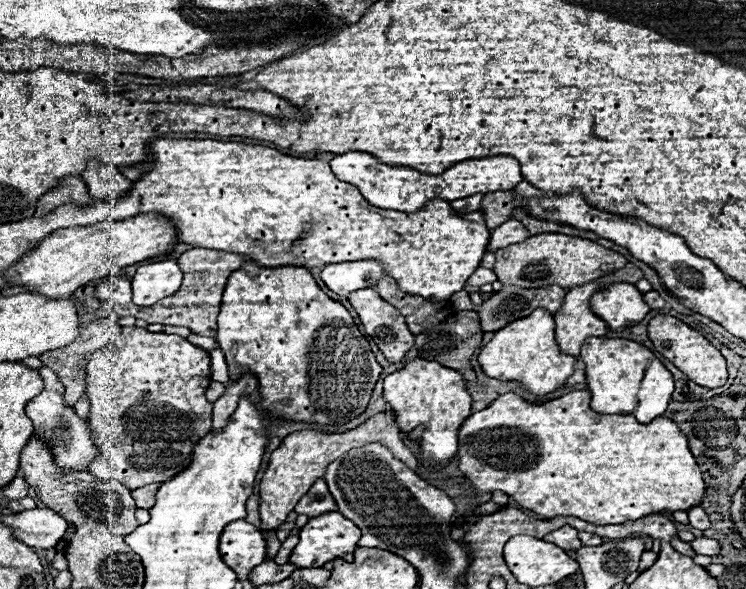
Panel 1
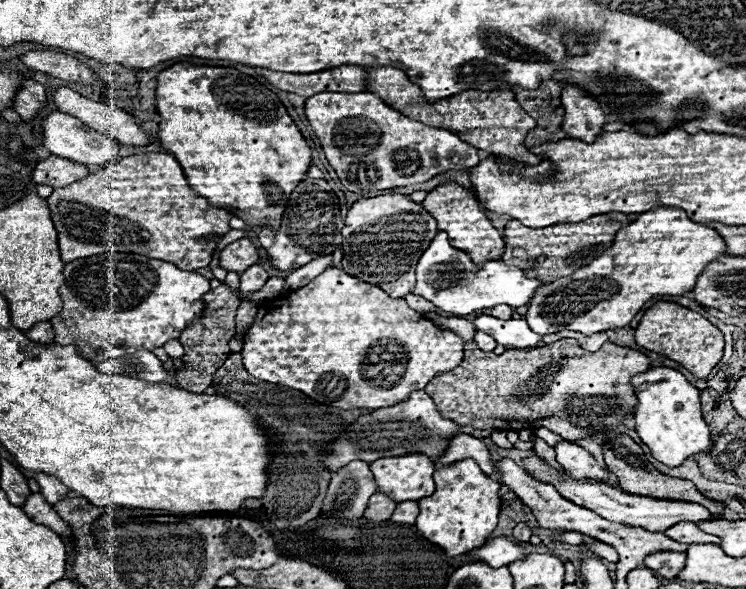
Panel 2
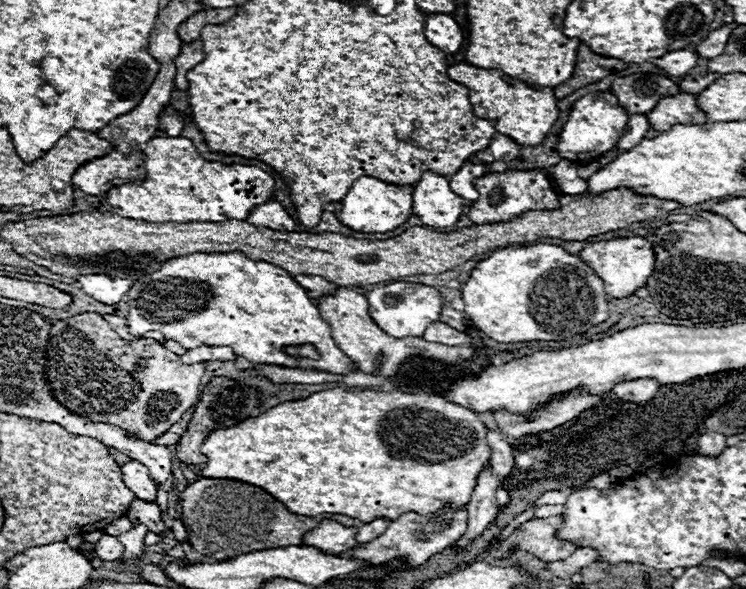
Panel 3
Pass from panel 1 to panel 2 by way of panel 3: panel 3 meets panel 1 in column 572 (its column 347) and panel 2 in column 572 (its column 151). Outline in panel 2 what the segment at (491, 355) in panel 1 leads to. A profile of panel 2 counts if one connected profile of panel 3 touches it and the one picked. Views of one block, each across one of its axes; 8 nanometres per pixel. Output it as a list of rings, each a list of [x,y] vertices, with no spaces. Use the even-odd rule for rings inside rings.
[[[656,208],[640,214],[632,224],[624,226],[616,234],[612,246],[594,262],[576,270],[572,276],[560,278],[552,284],[544,284],[528,306],[528,324],[538,334],[554,334],[558,330],[574,330],[586,336],[594,332],[604,332],[610,328],[622,328],[632,322],[640,308],[652,296],[682,296],[696,286],[698,276],[704,268],[726,254],[724,240],[710,226],[692,222],[684,210],[676,208]]]

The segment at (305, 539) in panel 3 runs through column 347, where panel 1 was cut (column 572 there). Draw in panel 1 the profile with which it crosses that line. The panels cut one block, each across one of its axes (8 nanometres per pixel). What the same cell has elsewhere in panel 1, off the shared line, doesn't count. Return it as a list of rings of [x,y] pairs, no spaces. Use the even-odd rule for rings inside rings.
[[[568,524],[562,526],[562,528],[558,528],[558,530],[552,530],[544,540],[552,542],[552,544],[564,548],[564,550],[578,550],[578,548],[584,546],[580,542],[580,538],[578,538],[578,530],[572,528],[572,526],[568,526]]]

